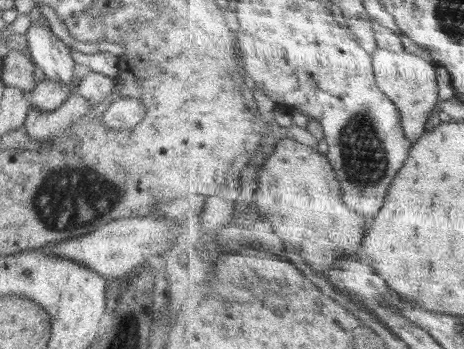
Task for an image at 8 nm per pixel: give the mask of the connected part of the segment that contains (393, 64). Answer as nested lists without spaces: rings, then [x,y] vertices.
[[[377,47],[377,51],[372,53],[373,63],[375,63],[375,79],[377,85],[383,92],[395,101],[401,110],[403,117],[403,131],[409,141],[416,144],[428,133],[427,121],[435,107],[440,106],[439,99],[439,79],[437,79],[436,63],[429,63],[425,59],[425,54],[416,55],[405,50],[396,52],[392,49]]]

